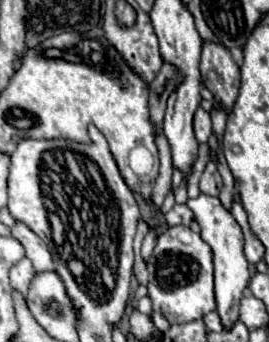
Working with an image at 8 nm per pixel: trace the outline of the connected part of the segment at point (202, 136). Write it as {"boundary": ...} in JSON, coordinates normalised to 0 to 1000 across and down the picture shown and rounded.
{"boundary":[[[740,310],[732,327],[725,327],[725,345],[717,345],[717,386],[725,386],[725,404],[732,415],[770,415],[770,404],[784,398],[784,339]]]}

